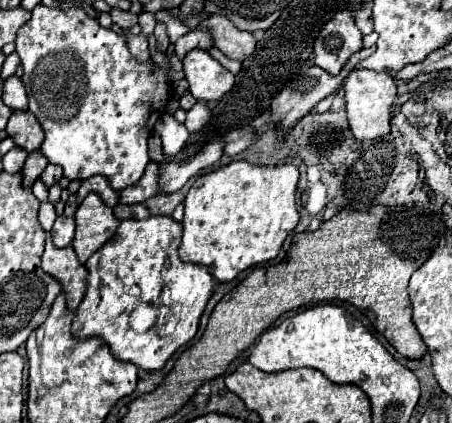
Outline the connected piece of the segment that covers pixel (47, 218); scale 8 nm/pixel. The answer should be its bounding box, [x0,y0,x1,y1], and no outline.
[38,202,57,232]

